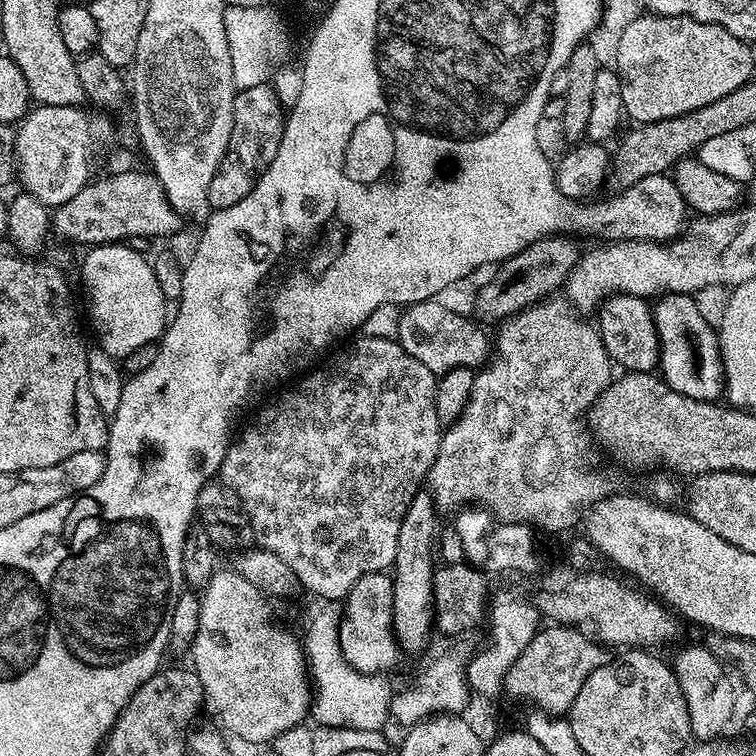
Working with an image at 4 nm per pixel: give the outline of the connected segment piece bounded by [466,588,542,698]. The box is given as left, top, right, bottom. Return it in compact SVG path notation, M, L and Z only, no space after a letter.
M504 588L500 593L493 595L490 600L490 611L486 616L486 629L488 628L488 641L484 649L466 664L468 674L468 687L477 697L501 695L502 685L510 666L526 650L526 646L541 627L542 617L540 609L531 599L527 600L520 592L511 592Z

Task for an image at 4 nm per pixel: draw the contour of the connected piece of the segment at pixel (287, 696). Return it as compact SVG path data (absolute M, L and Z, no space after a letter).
M218 570L204 585L202 591L199 593L198 599L200 601L200 613L198 614L198 630L196 637L192 639L192 646L190 649L190 667L192 671L198 674L198 678L204 687L204 694L207 703L212 704L212 708L216 711L218 719L224 723L222 725L223 731L229 737L237 736L240 740L245 740L248 744L266 744L271 745L273 741L279 738L284 731L290 730L292 727L298 727L302 722L307 721L310 716L310 709L313 704L313 685L310 683L308 661L305 659L305 651L302 647L301 641L296 640L284 628L279 628L278 625L272 621L272 612L268 609L269 601L266 599L264 593L260 592L250 582L246 582L246 578L242 578L242 574L238 574L234 570Z

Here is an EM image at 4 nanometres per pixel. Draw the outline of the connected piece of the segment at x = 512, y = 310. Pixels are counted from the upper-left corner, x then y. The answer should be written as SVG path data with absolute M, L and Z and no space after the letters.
M548 236L522 250L517 256L505 260L495 269L496 277L488 280L476 292L475 315L481 321L496 320L503 322L511 316L517 316L523 308L528 308L537 301L551 297L555 288L563 289L568 282L568 276L580 261L582 255L581 241L565 236Z

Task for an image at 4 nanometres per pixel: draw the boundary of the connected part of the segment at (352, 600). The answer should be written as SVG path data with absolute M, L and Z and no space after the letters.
M371 572L363 575L344 600L344 619L339 630L341 651L347 664L360 673L380 676L396 667L402 649L392 628L393 582L389 573Z

